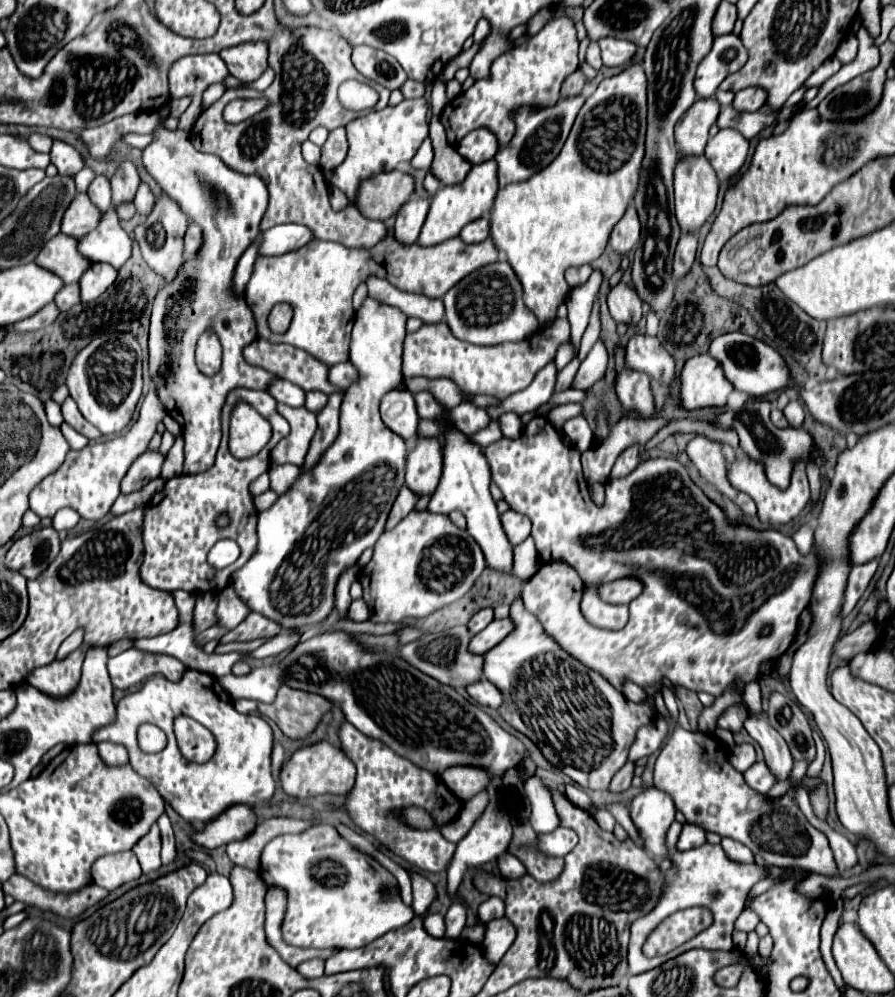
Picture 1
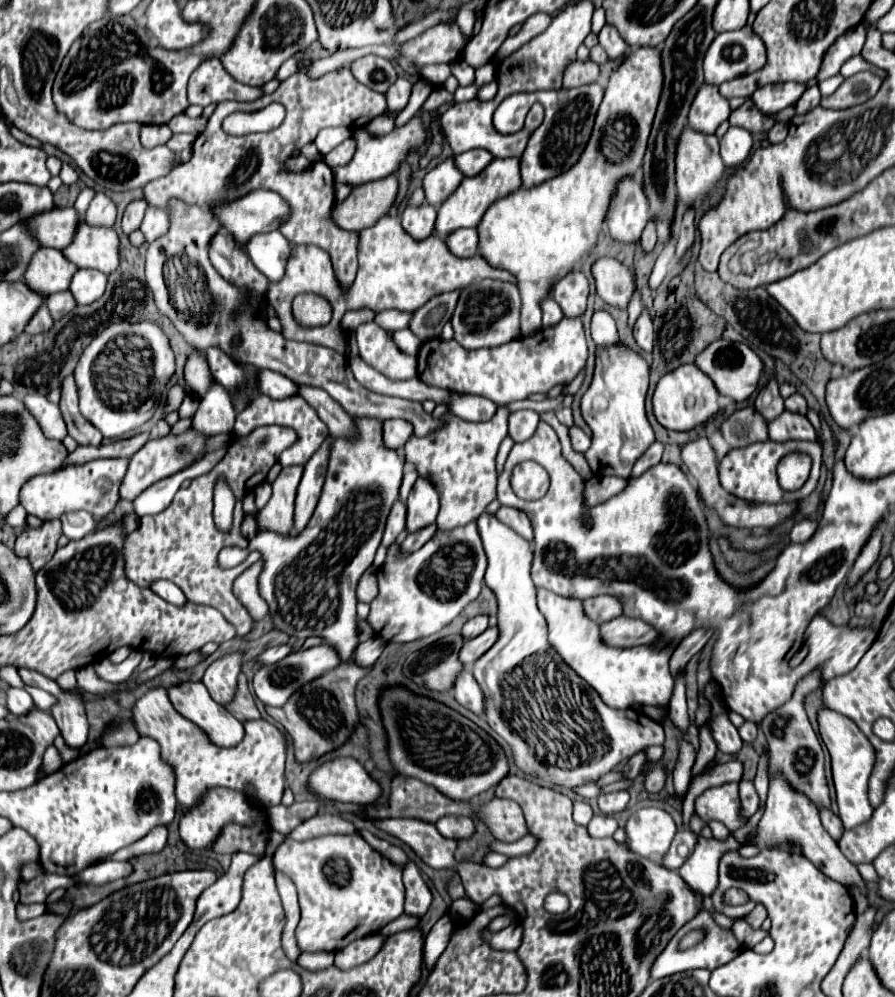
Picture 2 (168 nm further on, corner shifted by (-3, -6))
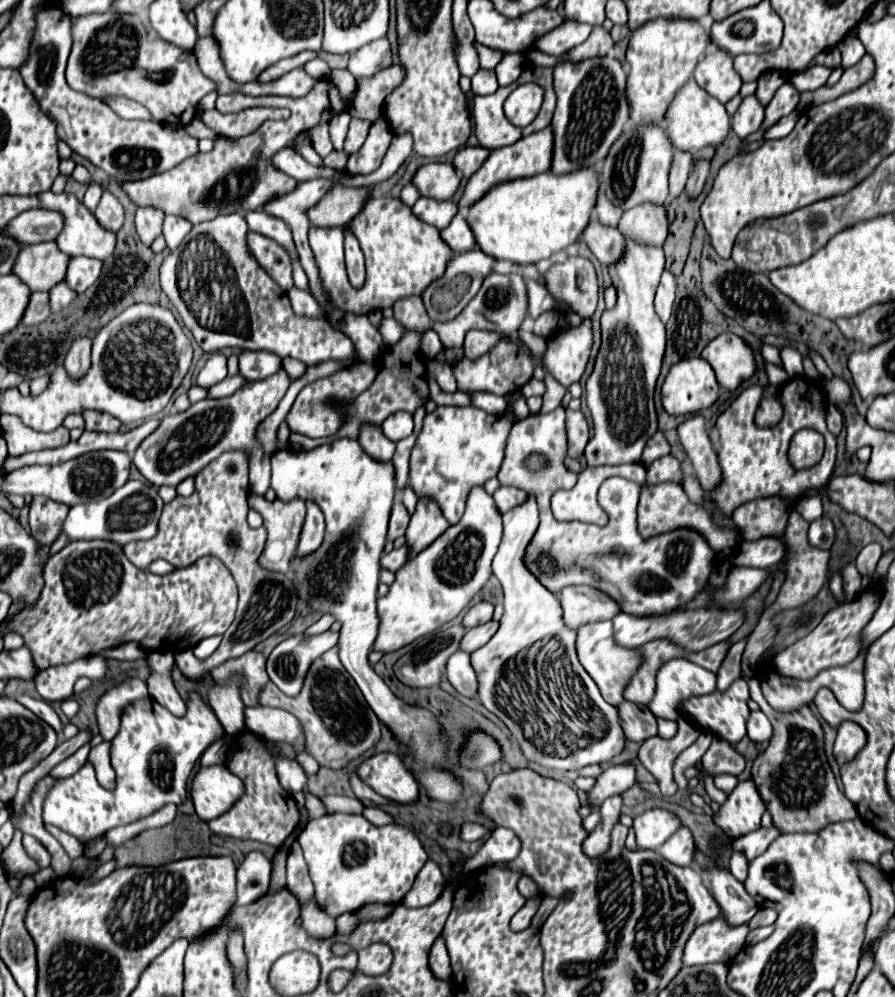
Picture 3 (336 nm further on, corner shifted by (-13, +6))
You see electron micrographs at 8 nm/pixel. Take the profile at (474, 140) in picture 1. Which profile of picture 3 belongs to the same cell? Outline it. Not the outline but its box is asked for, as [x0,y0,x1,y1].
[454,146,490,178]

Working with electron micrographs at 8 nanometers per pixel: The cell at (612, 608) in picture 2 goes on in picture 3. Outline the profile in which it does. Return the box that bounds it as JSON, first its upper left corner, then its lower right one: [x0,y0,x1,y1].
[560,586,620,628]

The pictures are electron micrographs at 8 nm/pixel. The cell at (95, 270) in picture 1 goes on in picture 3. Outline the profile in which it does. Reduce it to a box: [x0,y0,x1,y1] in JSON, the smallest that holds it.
[66,256,102,294]

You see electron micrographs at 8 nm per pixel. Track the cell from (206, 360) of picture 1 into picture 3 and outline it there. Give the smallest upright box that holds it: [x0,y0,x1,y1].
[134,372,288,496]

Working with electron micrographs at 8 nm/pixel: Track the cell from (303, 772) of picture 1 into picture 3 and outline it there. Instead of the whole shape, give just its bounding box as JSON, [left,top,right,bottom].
[356,754,418,804]

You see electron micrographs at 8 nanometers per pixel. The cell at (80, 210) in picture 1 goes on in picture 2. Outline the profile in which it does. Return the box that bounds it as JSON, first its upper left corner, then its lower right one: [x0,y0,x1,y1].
[26,208,78,250]

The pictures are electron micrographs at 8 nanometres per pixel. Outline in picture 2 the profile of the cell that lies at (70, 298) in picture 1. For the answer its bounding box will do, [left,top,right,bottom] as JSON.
[46,290,76,320]

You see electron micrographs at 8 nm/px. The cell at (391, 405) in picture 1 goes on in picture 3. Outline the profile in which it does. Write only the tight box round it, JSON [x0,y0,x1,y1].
[382,412,414,442]

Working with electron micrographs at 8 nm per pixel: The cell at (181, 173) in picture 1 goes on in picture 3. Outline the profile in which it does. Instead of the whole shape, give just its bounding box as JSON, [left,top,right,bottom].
[262,180,334,289]

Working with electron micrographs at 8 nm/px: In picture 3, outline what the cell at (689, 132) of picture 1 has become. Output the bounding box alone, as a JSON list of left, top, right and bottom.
[694,50,742,104]

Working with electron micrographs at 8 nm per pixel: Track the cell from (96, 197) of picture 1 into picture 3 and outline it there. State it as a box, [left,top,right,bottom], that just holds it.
[94,192,124,232]

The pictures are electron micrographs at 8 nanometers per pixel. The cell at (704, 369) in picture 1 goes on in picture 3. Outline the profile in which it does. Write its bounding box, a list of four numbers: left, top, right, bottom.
[662,358,720,416]

